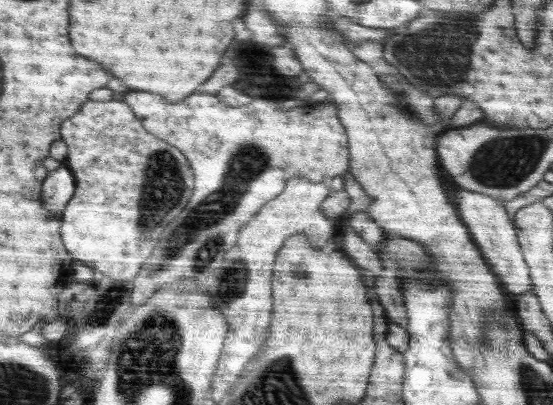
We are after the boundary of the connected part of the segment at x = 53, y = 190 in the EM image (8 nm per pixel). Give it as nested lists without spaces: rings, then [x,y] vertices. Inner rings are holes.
[[[63,163],[63,167],[55,173],[51,173],[51,179],[47,179],[47,187],[43,191],[43,201],[47,203],[47,209],[61,217],[69,205],[69,201],[75,197],[75,177],[73,171]]]

